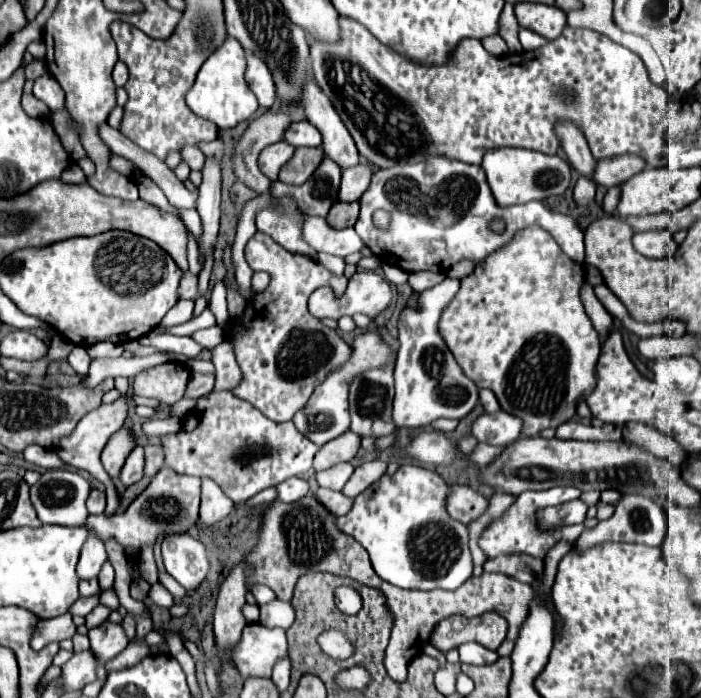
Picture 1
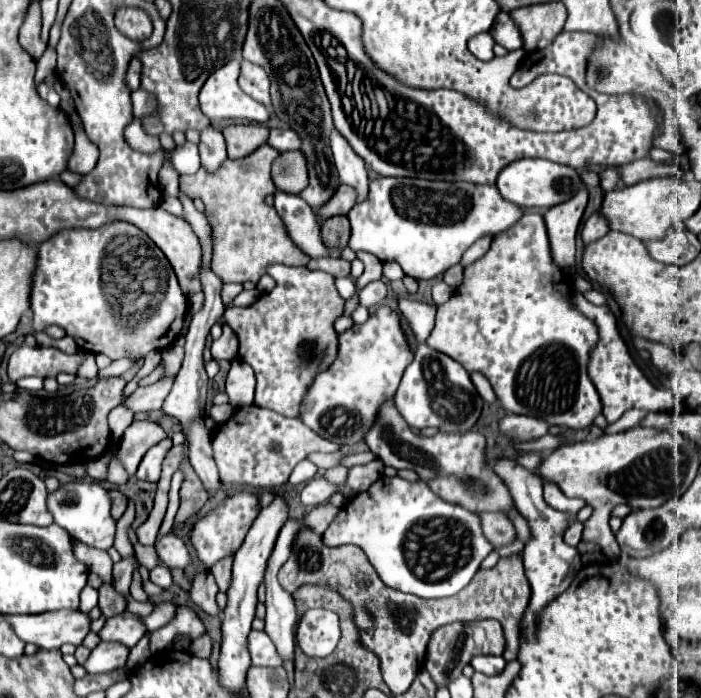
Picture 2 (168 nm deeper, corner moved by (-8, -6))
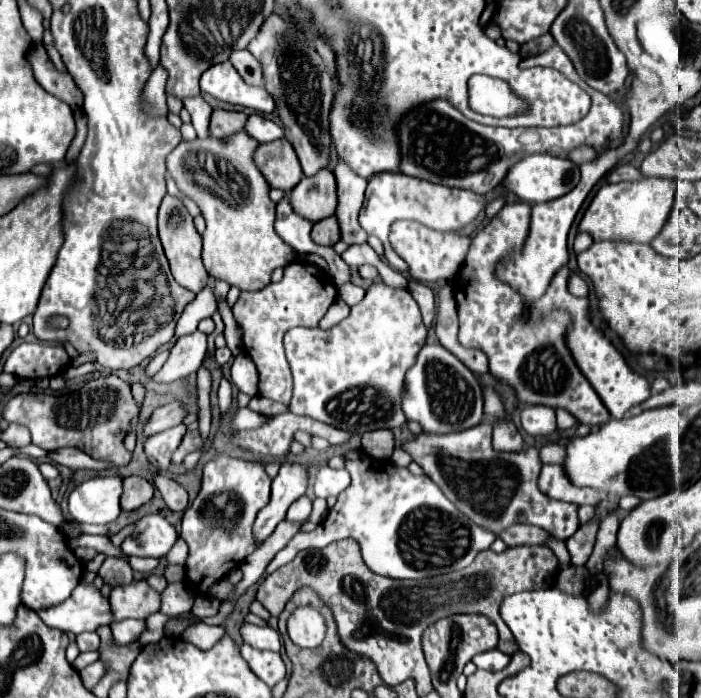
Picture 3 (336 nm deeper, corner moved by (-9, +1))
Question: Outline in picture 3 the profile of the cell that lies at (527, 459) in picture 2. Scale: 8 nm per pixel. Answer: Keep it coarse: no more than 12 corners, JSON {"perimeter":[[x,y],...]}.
{"perimeter":[[550,443],[540,449],[542,463],[562,463],[566,449]]}

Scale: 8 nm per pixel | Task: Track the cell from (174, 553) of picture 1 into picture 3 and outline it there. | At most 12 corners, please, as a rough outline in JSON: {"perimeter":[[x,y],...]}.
{"perimeter":[[144,515],[120,549],[160,559],[172,549],[176,529],[162,515]]}

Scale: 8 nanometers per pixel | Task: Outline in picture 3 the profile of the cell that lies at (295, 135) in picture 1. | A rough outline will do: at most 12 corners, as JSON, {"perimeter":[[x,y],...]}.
{"perimeter":[[250,115],[244,129],[260,143],[284,137],[284,129],[262,115]]}

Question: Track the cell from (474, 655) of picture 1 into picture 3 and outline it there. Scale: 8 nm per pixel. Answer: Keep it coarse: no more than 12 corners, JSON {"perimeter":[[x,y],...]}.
{"perimeter":[[498,649],[478,653],[472,663],[484,671],[502,671],[510,657]]}

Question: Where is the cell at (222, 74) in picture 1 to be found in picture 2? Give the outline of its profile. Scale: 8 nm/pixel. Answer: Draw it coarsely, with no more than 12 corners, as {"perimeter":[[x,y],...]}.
{"perimeter":[[241,60],[207,78],[199,92],[211,120],[263,124],[269,112],[241,90]]}

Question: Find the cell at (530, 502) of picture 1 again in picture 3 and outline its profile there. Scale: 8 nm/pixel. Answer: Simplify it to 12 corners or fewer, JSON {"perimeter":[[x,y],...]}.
{"perimeter":[[542,465],[544,495],[578,505],[596,505],[596,489],[572,485],[562,465]]}

